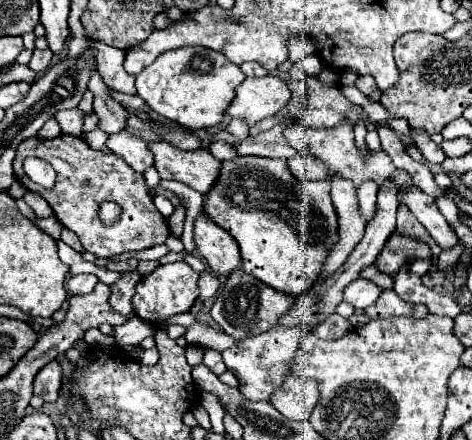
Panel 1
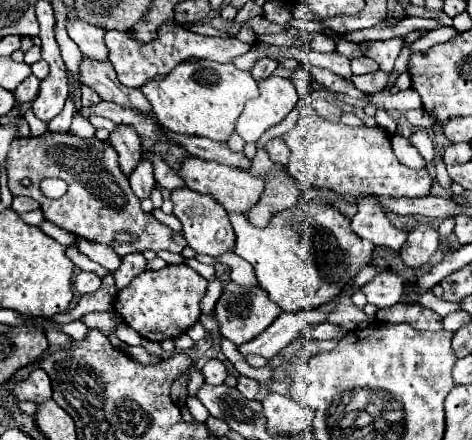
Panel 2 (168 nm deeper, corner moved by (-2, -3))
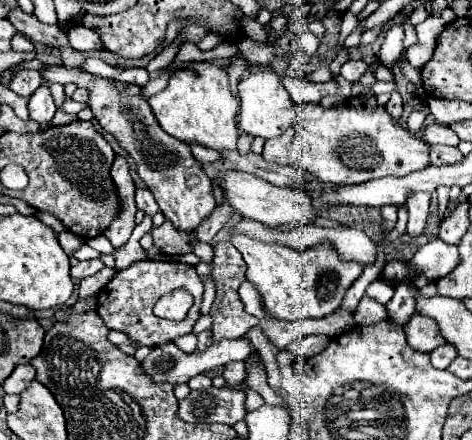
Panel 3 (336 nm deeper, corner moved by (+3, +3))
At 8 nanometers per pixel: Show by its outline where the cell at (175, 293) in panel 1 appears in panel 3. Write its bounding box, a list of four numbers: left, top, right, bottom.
[97,260,203,346]

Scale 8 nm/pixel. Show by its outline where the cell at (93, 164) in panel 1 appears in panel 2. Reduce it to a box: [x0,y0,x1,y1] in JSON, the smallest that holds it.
[8,132,186,256]

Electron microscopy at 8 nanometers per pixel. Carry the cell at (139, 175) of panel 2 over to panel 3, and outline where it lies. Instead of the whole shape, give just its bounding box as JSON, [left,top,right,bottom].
[135,188,159,216]

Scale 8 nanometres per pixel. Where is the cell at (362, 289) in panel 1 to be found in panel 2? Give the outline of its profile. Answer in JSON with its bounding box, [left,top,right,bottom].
[362,272,404,308]

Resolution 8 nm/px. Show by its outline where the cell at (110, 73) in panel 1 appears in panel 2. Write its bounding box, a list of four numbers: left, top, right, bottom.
[66,16,108,60]

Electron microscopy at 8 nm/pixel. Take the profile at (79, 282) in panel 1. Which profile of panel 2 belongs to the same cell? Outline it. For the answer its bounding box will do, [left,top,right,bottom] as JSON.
[74,272,102,294]

